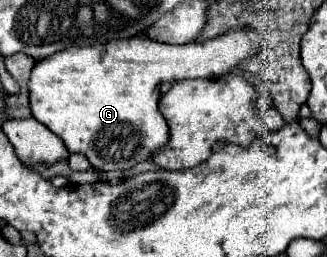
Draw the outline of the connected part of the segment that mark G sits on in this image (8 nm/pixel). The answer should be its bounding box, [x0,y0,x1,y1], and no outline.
[29,29,265,171]

